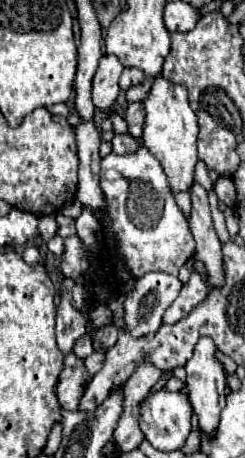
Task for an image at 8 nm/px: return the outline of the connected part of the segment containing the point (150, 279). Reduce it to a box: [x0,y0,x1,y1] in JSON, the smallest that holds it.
[124,271,182,339]

